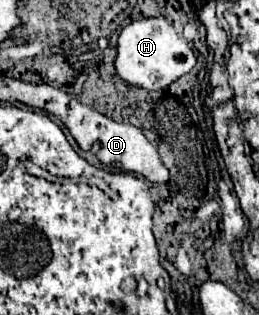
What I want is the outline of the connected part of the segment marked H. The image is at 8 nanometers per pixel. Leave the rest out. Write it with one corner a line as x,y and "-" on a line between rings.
141,18
123,28
117,46
115,70
131,86
145,90
163,90
195,68
195,54
165,18

